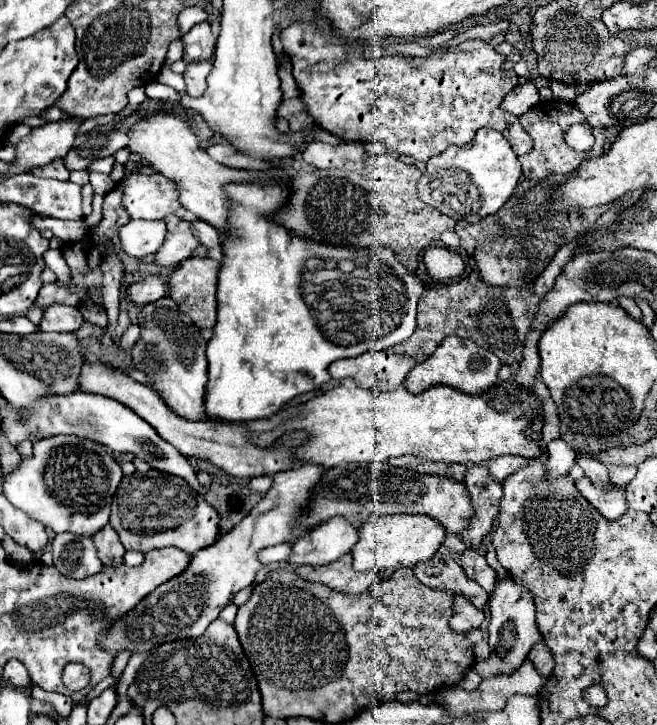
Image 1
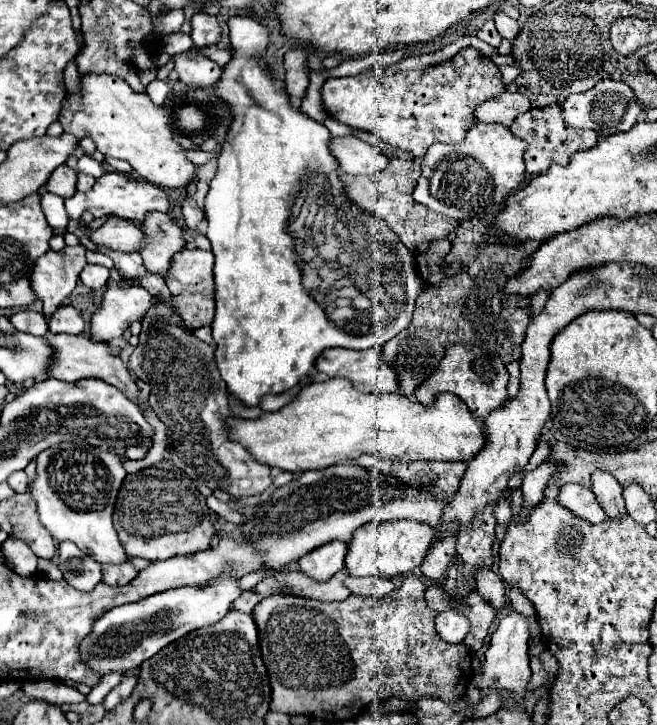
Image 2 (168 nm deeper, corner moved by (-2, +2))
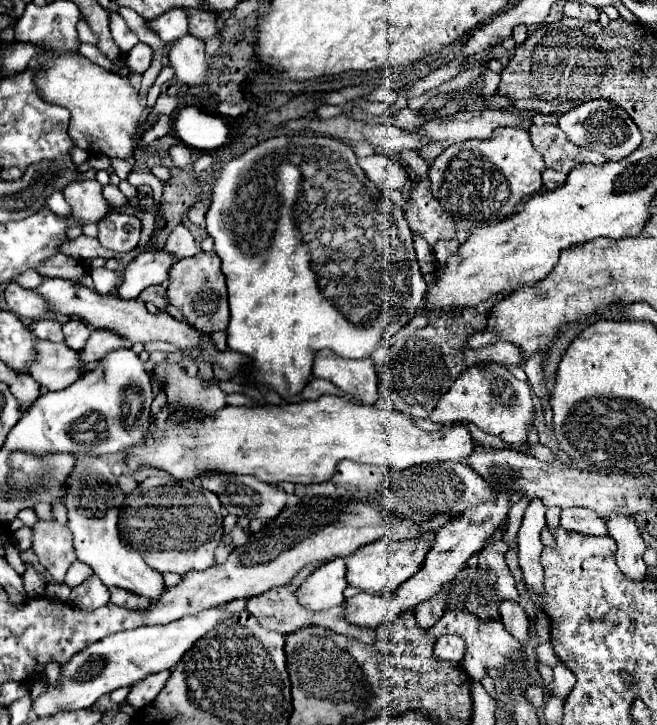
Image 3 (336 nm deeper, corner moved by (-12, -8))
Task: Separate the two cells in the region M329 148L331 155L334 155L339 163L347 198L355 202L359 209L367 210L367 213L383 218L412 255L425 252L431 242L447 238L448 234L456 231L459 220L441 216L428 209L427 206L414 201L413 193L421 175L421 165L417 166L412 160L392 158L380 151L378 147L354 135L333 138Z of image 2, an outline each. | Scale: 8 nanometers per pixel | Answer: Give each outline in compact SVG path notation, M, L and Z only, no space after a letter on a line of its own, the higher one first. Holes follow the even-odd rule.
M354 135L333 138L329 148L339 163L340 174L373 176L384 171L390 162L388 154Z
M390 157L390 162L384 171L373 176L341 174L341 179L346 186L347 198L355 202L359 209L367 210L367 213L383 218L383 221L399 236L400 241L412 252L412 255L425 252L434 240L447 238L448 234L456 231L459 225L459 220L441 216L428 209L427 206L414 201L413 193L420 175L421 165L417 166L412 160L401 160L396 157Z

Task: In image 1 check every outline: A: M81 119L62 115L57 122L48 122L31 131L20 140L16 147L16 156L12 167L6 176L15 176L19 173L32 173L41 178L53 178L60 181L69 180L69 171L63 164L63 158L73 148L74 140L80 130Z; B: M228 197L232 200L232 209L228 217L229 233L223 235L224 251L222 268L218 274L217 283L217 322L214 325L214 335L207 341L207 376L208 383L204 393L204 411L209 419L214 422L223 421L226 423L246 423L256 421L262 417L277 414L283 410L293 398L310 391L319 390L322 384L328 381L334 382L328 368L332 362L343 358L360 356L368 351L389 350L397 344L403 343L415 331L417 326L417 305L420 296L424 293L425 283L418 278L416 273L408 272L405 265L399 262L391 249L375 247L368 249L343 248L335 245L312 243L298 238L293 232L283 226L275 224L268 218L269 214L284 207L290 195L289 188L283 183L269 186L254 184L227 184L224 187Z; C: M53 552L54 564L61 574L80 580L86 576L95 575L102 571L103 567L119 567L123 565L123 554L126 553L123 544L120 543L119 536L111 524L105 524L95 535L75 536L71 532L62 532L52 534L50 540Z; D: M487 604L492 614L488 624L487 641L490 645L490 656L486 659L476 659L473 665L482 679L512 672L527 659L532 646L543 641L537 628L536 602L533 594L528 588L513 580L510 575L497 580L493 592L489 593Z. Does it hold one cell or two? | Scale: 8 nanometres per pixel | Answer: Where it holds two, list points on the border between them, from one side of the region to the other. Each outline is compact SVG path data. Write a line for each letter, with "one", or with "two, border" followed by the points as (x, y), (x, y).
A: two, border (62, 159), (56, 158), (42, 166), (35, 166), (31, 172)
B: one
C: two, border (92, 537), (97, 557), (103, 566)
D: one

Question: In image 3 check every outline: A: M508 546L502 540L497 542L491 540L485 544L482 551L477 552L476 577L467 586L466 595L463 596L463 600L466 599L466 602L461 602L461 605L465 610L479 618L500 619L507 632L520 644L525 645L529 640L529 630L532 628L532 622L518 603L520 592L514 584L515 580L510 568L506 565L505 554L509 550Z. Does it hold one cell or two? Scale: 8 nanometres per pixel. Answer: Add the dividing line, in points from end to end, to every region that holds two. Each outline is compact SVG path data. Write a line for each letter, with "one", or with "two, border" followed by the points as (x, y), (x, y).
A: two, border (517, 602), (512, 599), (504, 599), (498, 606), (499, 618)

